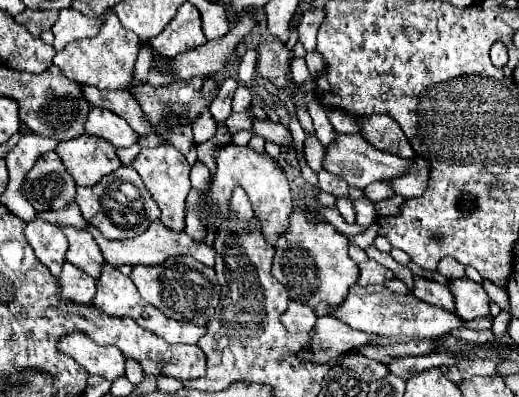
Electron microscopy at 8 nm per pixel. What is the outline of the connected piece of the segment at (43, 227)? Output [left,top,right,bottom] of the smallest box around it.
[24,218,68,276]

